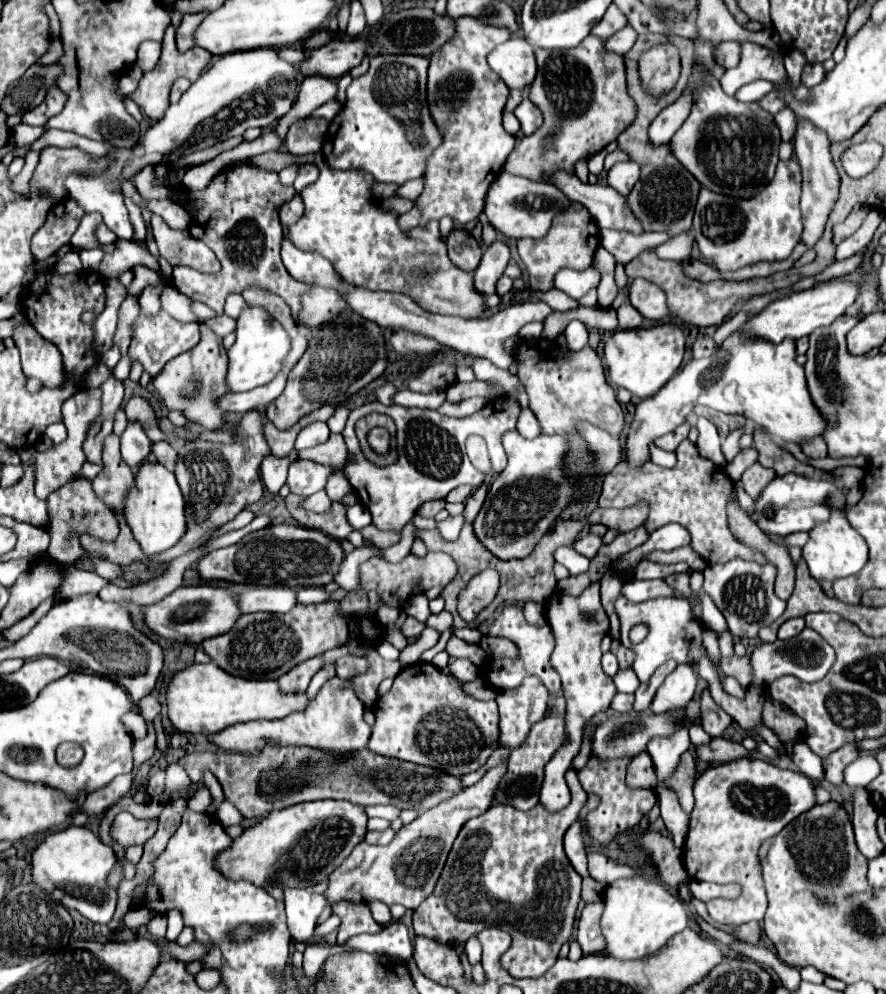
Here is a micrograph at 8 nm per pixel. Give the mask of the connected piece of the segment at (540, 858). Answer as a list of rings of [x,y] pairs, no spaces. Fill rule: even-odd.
[[[571,767],[566,772],[565,779],[570,789],[571,801],[564,810],[556,814],[548,814],[540,804],[536,804],[528,812],[510,808],[510,804],[492,804],[486,814],[468,820],[462,826],[462,832],[458,834],[450,850],[434,892],[414,910],[416,936],[430,938],[440,944],[450,944],[456,940],[466,942],[476,932],[496,926],[510,932],[512,936],[512,946],[506,950],[504,968],[514,978],[538,978],[556,962],[562,944],[568,942],[572,936],[582,892],[582,878],[572,868],[564,852],[562,840],[568,826],[578,818],[588,800],[588,794],[580,786],[574,768]]]

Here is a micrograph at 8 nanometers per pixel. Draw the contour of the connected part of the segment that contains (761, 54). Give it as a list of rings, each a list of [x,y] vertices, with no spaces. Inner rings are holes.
[[[740,42],[740,62],[736,68],[730,68],[720,78],[720,84],[728,96],[734,96],[738,88],[750,84],[754,80],[768,80],[774,84],[776,92],[790,92],[798,102],[810,102],[812,94],[804,84],[792,86],[790,76],[786,74],[782,56],[776,52],[768,52],[766,48],[750,42]]]

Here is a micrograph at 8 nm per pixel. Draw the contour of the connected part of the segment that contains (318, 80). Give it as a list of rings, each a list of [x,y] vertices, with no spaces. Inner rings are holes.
[[[310,76],[306,78],[302,84],[300,84],[300,90],[298,90],[298,98],[296,98],[296,104],[292,106],[292,110],[282,116],[278,120],[278,134],[280,138],[284,140],[284,134],[288,130],[290,124],[294,124],[296,120],[302,120],[306,116],[312,114],[312,110],[316,110],[318,106],[334,100],[338,94],[338,84],[330,78],[324,78],[324,76]]]

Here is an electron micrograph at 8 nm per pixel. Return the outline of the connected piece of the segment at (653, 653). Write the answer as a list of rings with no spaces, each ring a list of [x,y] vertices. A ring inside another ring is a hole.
[[[620,596],[616,600],[616,614],[620,618],[620,642],[626,648],[634,650],[636,654],[632,670],[636,672],[640,682],[648,682],[654,670],[662,666],[666,660],[676,660],[678,664],[690,664],[694,670],[698,668],[698,660],[702,660],[702,656],[708,656],[708,660],[712,660],[710,652],[702,644],[702,634],[692,634],[694,630],[690,630],[694,616],[686,598],[654,598],[640,604],[632,604]],[[640,622],[644,622],[650,632],[644,642],[632,644],[628,638],[628,632],[634,624],[640,624]]]

